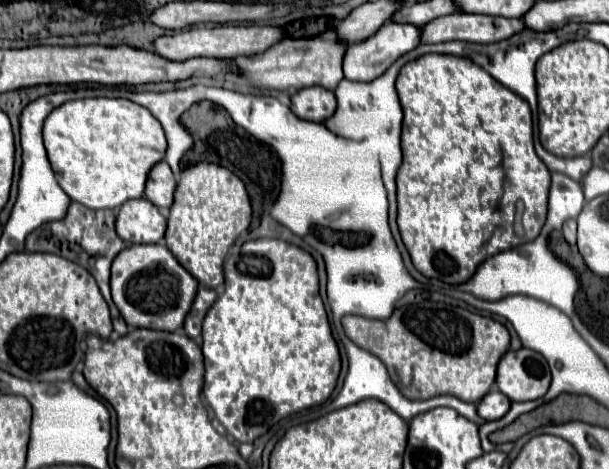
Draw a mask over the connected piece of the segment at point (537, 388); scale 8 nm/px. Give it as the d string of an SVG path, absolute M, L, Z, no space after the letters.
M532 349L508 351L498 363L496 385L512 401L540 399L550 387L548 363Z

